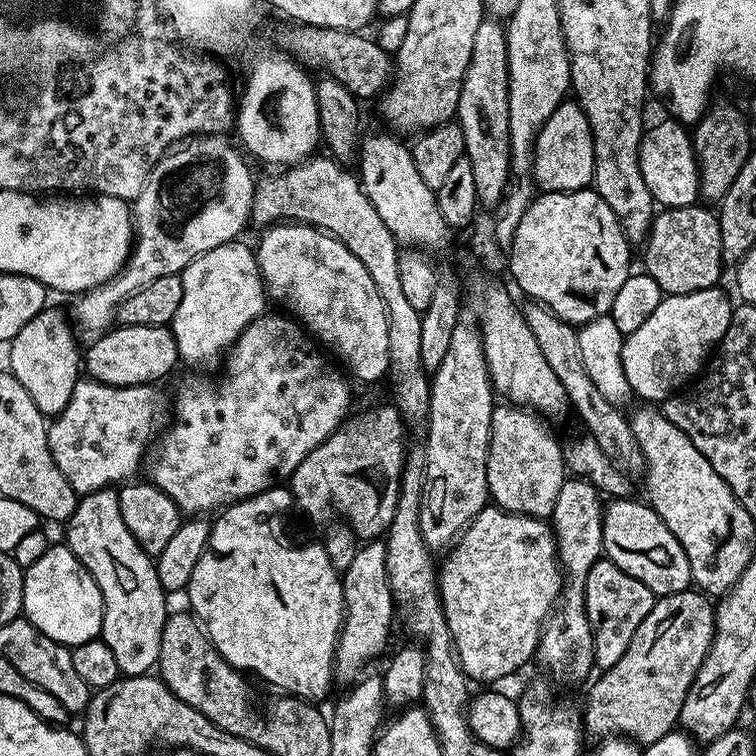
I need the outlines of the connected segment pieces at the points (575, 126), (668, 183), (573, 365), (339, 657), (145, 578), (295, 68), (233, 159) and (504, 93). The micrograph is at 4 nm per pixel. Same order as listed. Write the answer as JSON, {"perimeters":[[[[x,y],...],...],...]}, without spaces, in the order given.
{"perimeters":[[[[575,102],[557,104],[554,114],[546,118],[542,130],[536,135],[531,175],[535,187],[541,193],[577,192],[592,184],[593,174],[594,142],[586,114]]],[[[675,118],[667,119],[653,128],[651,125],[640,140],[642,178],[646,178],[646,186],[650,186],[650,194],[661,209],[690,206],[701,199],[700,171],[689,129]]],[[[528,302],[523,305],[524,320],[530,326],[530,334],[538,341],[538,350],[542,350],[550,370],[562,382],[562,390],[566,390],[569,405],[580,415],[584,423],[583,431],[598,442],[602,454],[610,458],[620,469],[629,474],[645,471],[644,455],[638,446],[638,438],[634,438],[631,419],[623,416],[621,409],[602,398],[598,386],[590,382],[590,374],[586,374],[586,366],[582,366],[582,349],[578,347],[578,328],[575,324],[567,324],[558,314],[554,314],[543,304]]],[[[368,542],[357,547],[354,562],[350,562],[350,566],[342,574],[342,579],[344,582],[344,624],[340,628],[340,641],[336,643],[334,676],[337,681],[352,682],[365,671],[364,663],[374,659],[387,646],[388,631],[392,628],[392,620],[394,624],[394,605],[390,582],[386,574],[386,550],[383,543]]],[[[110,487],[97,492],[83,493],[77,499],[74,514],[66,521],[66,528],[68,528],[66,546],[80,559],[82,566],[86,566],[94,582],[98,582],[98,590],[102,590],[104,613],[100,636],[106,642],[106,646],[110,646],[114,658],[118,661],[118,670],[124,676],[143,676],[151,673],[160,659],[162,630],[170,615],[169,597],[162,582],[158,582],[153,557],[145,554],[142,546],[138,546],[134,534],[126,530],[126,522],[122,522],[119,491],[115,487]]],[[[275,51],[253,62],[244,93],[238,96],[234,132],[240,135],[239,143],[253,161],[291,166],[309,159],[317,151],[316,144],[318,148],[321,143],[316,86],[313,77],[308,77],[311,75],[287,52]]],[[[224,134],[193,136],[183,141],[175,150],[165,152],[154,170],[150,170],[146,186],[142,186],[142,194],[138,194],[131,205],[134,243],[128,261],[112,280],[99,284],[96,288],[89,288],[75,297],[75,327],[85,341],[91,342],[113,327],[118,306],[130,294],[134,294],[134,290],[154,282],[154,278],[179,276],[191,260],[206,254],[206,250],[214,250],[214,246],[230,243],[241,235],[240,231],[244,227],[249,227],[254,175],[248,169],[249,161],[242,155],[241,149],[235,143],[232,145],[228,138]]],[[[485,18],[474,37],[474,50],[470,50],[470,66],[464,75],[462,90],[458,94],[455,123],[460,129],[463,155],[474,166],[474,190],[478,190],[477,205],[481,209],[499,209],[504,192],[510,183],[510,114],[508,113],[508,33],[496,18]]]]}

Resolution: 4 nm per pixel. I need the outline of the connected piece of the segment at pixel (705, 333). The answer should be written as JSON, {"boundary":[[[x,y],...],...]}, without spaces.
{"boundary":[[[717,286],[698,290],[694,294],[665,295],[658,310],[654,310],[654,314],[650,314],[650,318],[646,318],[638,330],[625,335],[622,370],[626,370],[626,382],[633,393],[644,399],[641,401],[667,400],[681,391],[705,367],[706,361],[726,334],[732,317],[734,300],[722,289]]]}

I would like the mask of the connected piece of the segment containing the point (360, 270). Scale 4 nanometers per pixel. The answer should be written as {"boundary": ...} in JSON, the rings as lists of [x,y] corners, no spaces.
{"boundary":[[[277,222],[265,227],[261,232],[264,233],[260,236],[260,245],[257,243],[254,251],[264,279],[267,299],[277,300],[280,304],[288,303],[287,311],[353,377],[356,375],[360,380],[385,379],[388,376],[388,347],[390,346],[388,315],[386,306],[378,294],[378,286],[374,286],[374,278],[370,278],[366,266],[362,266],[362,262],[358,262],[358,258],[354,258],[354,254],[350,254],[350,250],[342,246],[342,242],[338,242],[329,232],[323,232],[321,228],[312,228],[309,224]]]}

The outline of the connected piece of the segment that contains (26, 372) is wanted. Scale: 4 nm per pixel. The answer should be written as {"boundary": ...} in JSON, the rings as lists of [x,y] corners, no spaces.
{"boundary":[[[48,306],[37,316],[30,318],[30,322],[26,322],[26,326],[22,326],[22,330],[18,330],[18,334],[14,334],[14,338],[6,345],[7,371],[12,373],[12,377],[26,390],[26,394],[34,398],[34,406],[38,406],[38,410],[46,418],[55,418],[64,413],[70,402],[70,394],[74,394],[74,386],[82,378],[82,344],[77,333],[69,328],[64,325],[63,314],[58,309]]]}

